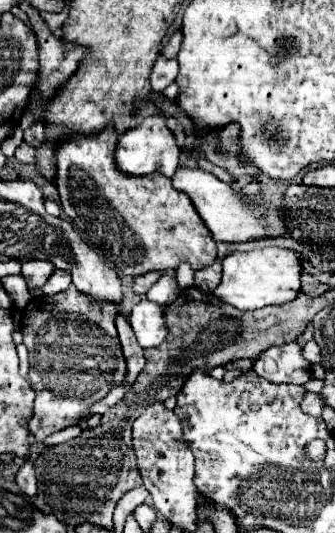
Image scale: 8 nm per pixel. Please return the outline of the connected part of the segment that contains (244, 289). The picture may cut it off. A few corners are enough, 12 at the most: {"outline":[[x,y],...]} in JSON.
{"outline":[[289,249],[235,251],[213,293],[239,311],[283,305],[301,289]]}

